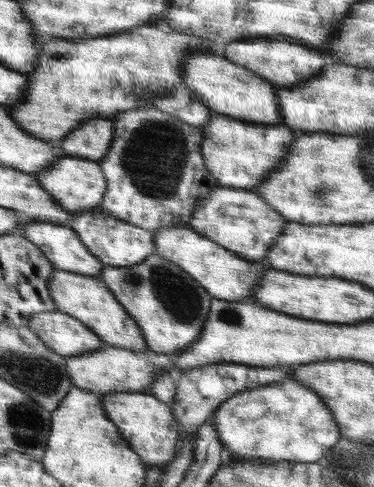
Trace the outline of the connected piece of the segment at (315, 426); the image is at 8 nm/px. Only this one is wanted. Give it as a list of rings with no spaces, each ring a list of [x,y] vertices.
[[[290,378],[234,394],[222,402],[218,410],[212,414],[225,456],[240,457],[245,461],[288,460],[302,463],[323,461],[330,450],[337,448],[342,439],[334,414],[328,410],[323,401],[324,398],[316,392]]]

